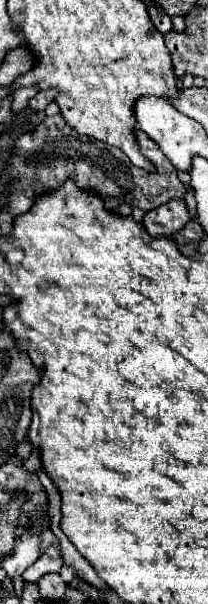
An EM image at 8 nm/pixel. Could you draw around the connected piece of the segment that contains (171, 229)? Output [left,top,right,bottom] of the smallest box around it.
[143,199,191,237]

